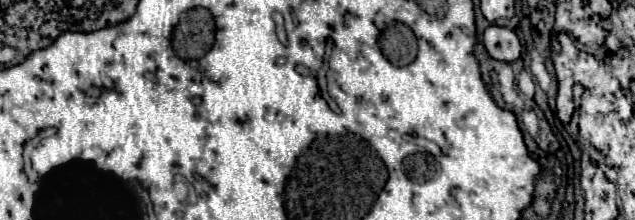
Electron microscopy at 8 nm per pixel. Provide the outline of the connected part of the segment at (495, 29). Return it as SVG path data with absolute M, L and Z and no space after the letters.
M491 24L483 34L483 44L491 58L501 62L513 62L521 56L521 44L513 30Z

